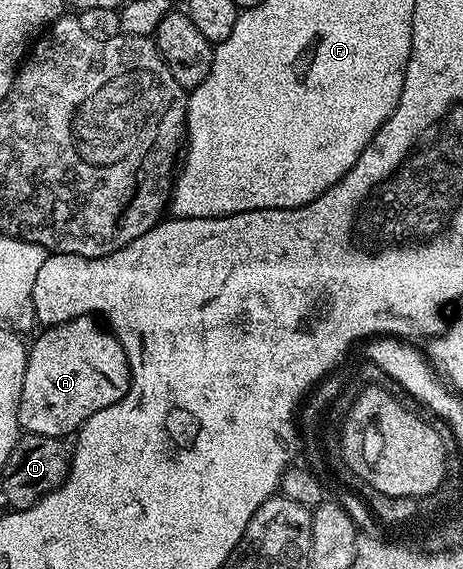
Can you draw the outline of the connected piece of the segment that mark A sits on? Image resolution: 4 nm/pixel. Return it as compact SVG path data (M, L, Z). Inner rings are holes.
M87 313L67 317L64 323L48 326L44 330L48 331L30 344L19 402L19 426L26 434L54 439L74 436L93 413L121 401L130 389L125 349L106 326L98 327L91 319Z

